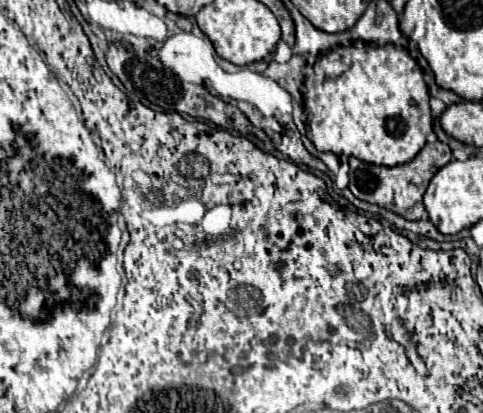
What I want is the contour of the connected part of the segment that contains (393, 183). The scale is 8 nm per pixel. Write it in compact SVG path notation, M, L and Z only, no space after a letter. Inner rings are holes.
M440 140L436 142L428 142L414 160L402 164L402 166L392 166L392 168L386 168L386 166L376 166L376 164L368 164L368 162L362 162L358 158L350 158L350 192L364 200L364 202L370 202L370 204L378 204L386 210L392 210L396 214L400 214L402 218L406 220L420 220L426 210L424 210L424 204L422 204L422 196L424 196L424 190L430 182L430 178L442 168L446 166L448 162L452 160L452 152L446 144L442 144Z

